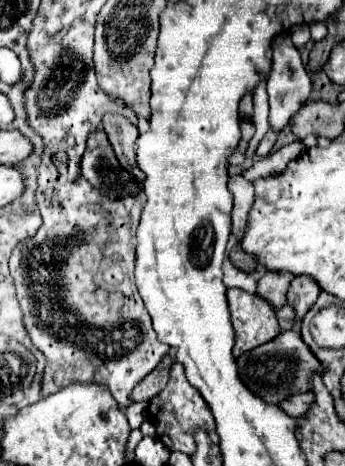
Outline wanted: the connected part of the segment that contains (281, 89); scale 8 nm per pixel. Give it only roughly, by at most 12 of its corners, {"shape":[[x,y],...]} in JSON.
{"shape":[[288,34],[274,40],[270,126],[280,132],[308,100],[312,78]]}

